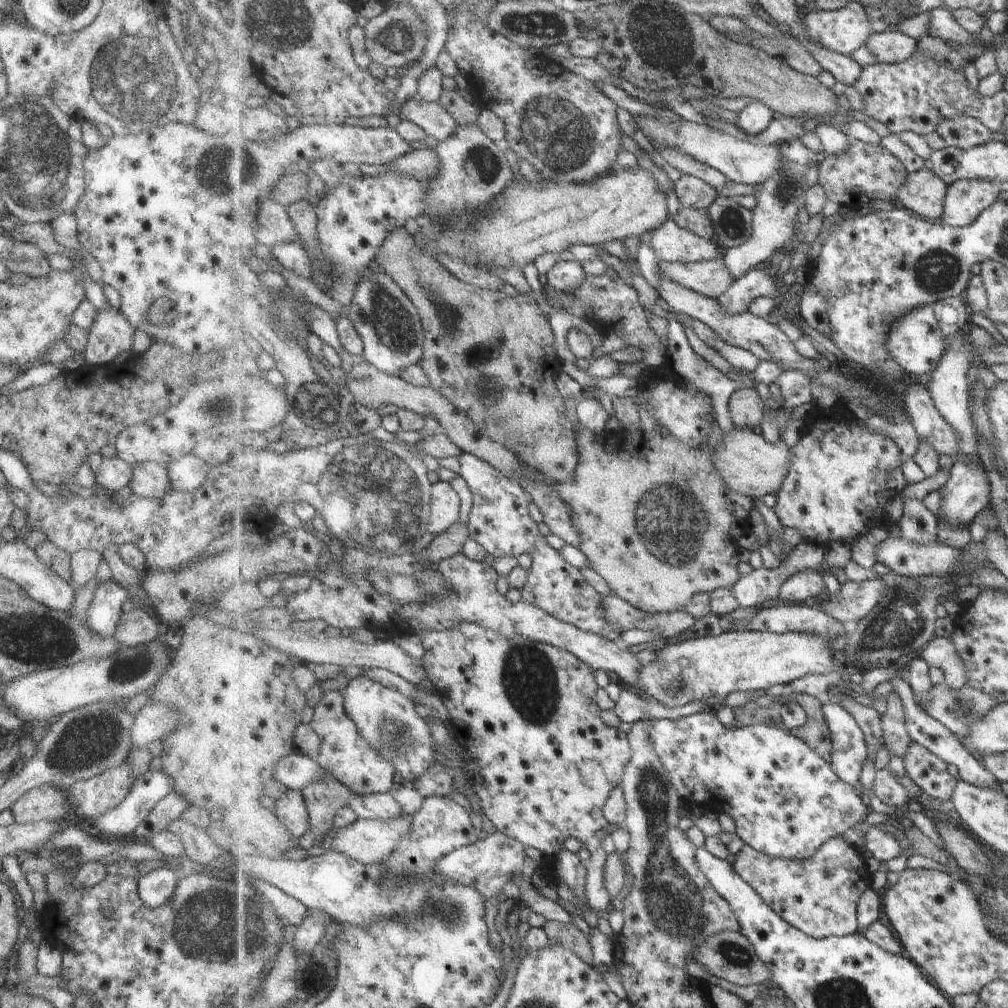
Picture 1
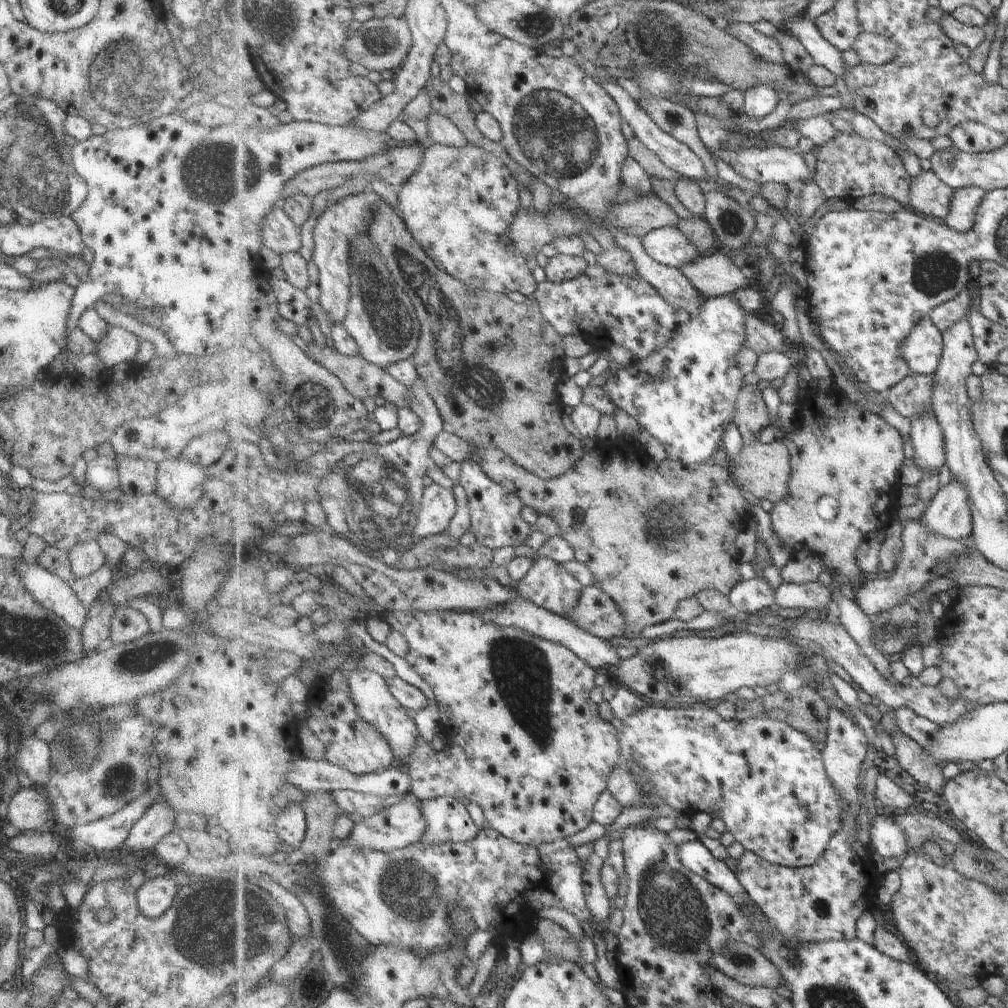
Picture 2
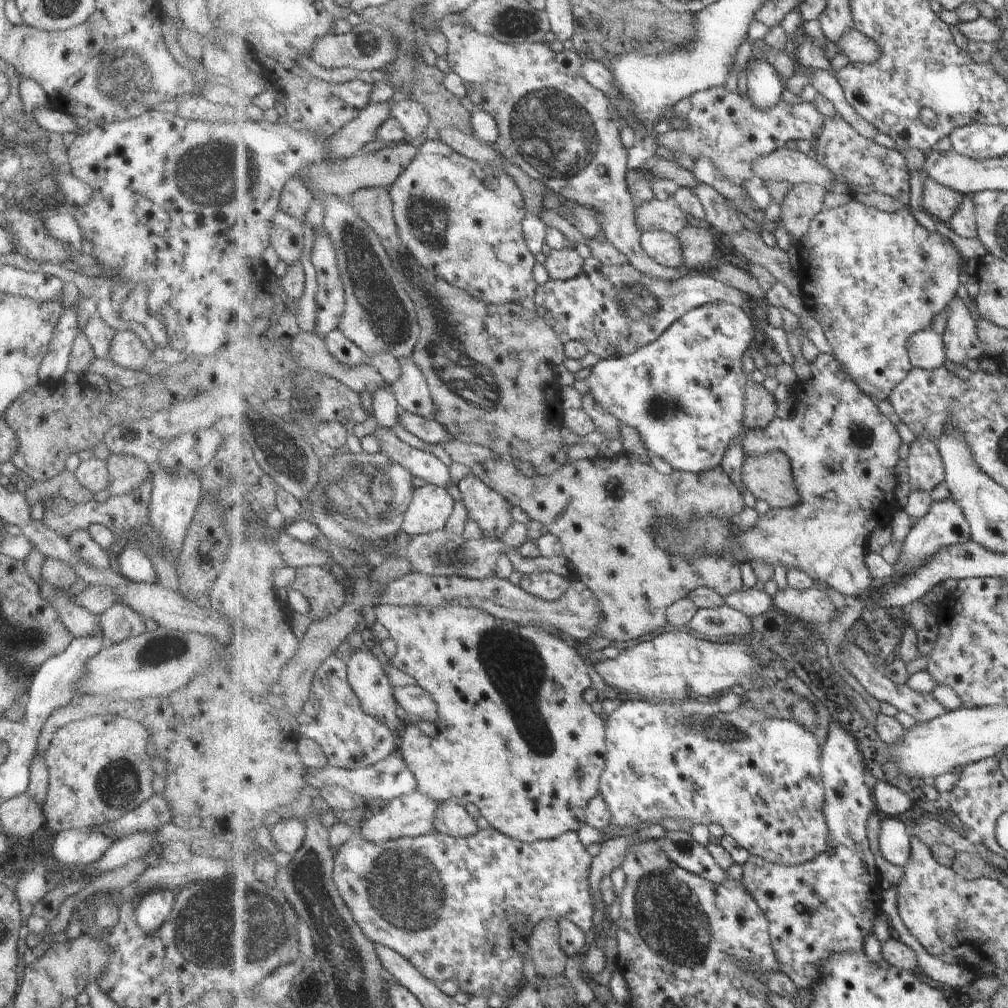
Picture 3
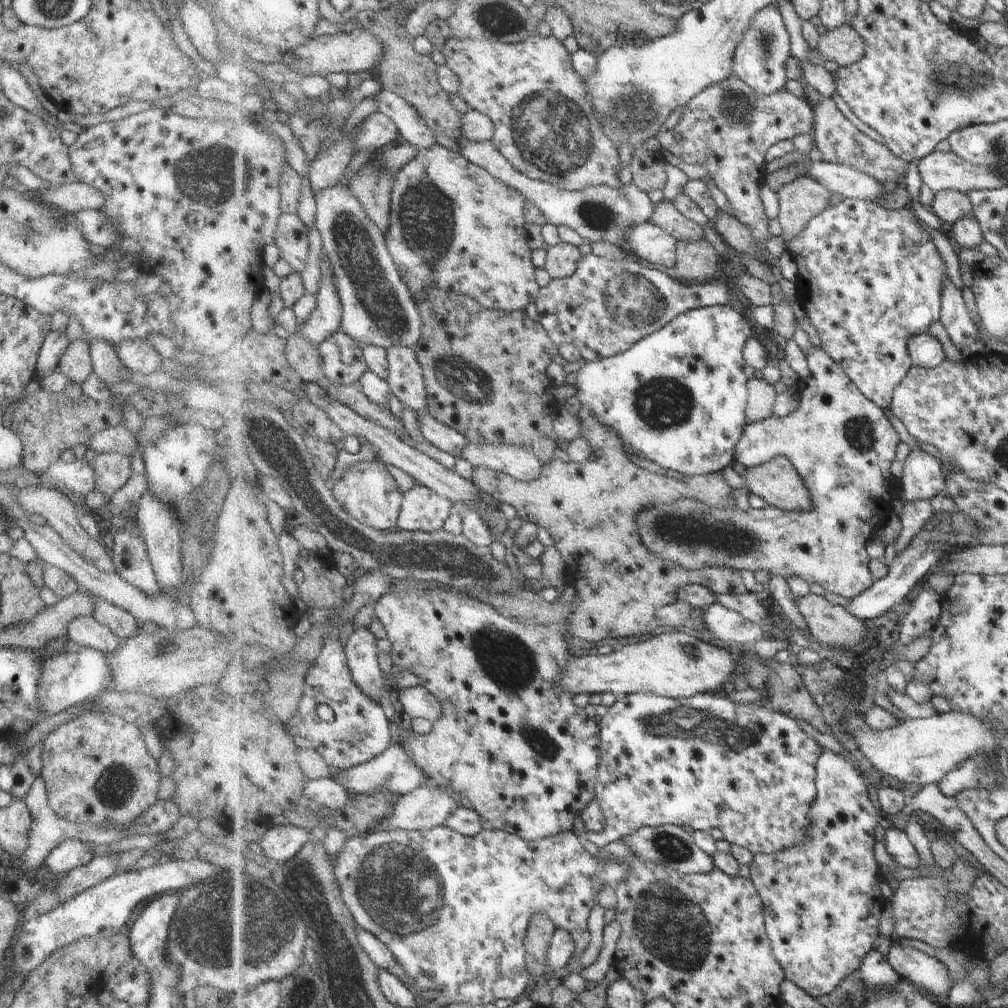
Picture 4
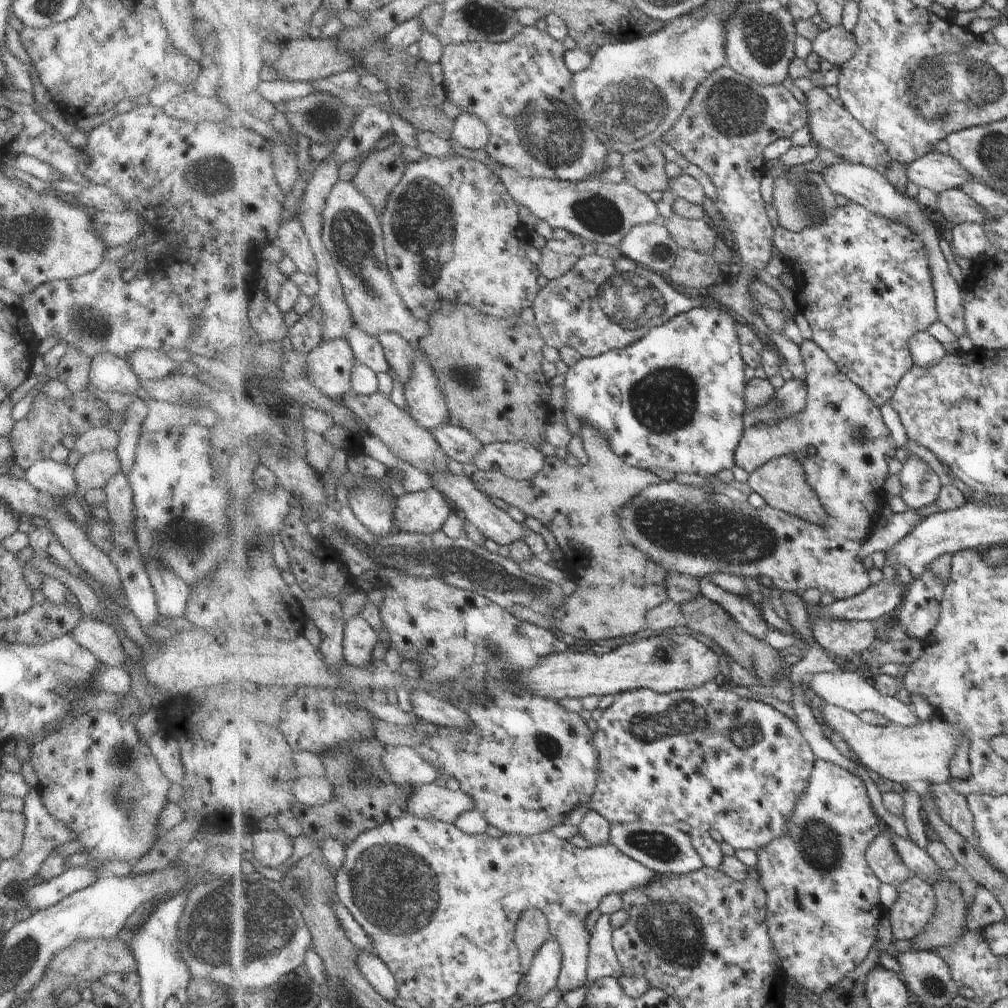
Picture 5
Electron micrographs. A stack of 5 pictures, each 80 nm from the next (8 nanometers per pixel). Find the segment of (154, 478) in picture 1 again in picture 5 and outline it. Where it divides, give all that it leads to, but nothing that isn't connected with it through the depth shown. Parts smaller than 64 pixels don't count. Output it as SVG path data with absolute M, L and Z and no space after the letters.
M108 450L81 456L73 468L73 476L81 494L91 488L102 488L112 475L121 470L117 453Z

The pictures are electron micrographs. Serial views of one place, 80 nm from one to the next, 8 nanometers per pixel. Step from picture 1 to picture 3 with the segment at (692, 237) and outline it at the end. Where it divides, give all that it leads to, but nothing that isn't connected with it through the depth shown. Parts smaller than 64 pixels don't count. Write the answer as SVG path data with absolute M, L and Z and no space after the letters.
M655 229L643 233L640 241L645 252L659 264L684 269L686 260L680 235Z

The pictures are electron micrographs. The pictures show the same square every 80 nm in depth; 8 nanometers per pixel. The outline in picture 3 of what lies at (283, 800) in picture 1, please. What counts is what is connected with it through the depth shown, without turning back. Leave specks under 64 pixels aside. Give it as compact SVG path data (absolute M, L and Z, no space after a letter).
M287 817L273 824L268 838L275 842L276 847L295 856L296 852L304 845L306 837L306 823L303 818Z

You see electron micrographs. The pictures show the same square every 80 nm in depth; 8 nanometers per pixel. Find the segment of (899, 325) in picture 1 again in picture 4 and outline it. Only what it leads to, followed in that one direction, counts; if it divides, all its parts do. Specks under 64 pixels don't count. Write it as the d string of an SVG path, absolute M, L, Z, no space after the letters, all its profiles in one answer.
M931 332L912 336L908 340L908 349L912 356L912 364L918 367L932 369L946 361L943 344Z

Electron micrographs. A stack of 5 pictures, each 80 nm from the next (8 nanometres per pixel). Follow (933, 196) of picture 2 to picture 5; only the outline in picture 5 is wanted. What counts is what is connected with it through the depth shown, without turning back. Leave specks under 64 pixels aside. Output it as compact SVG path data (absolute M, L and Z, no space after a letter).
M949 189L938 194L935 205L937 212L950 223L977 223L984 226L988 221L986 211L963 189Z

